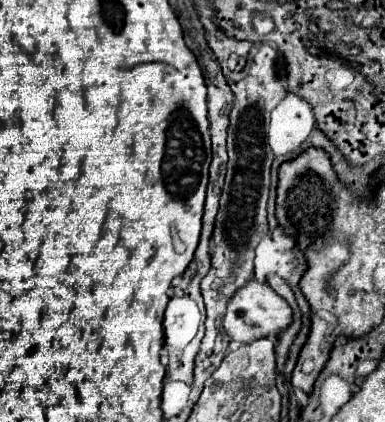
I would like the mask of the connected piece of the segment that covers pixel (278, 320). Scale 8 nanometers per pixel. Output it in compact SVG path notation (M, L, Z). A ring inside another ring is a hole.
M257 280L247 282L241 290L235 292L235 296L229 300L227 314L225 314L225 332L239 344L251 344L251 340L259 340L263 336L279 338L285 328L293 322L293 312L289 304L269 286L269 284L257 284Z

